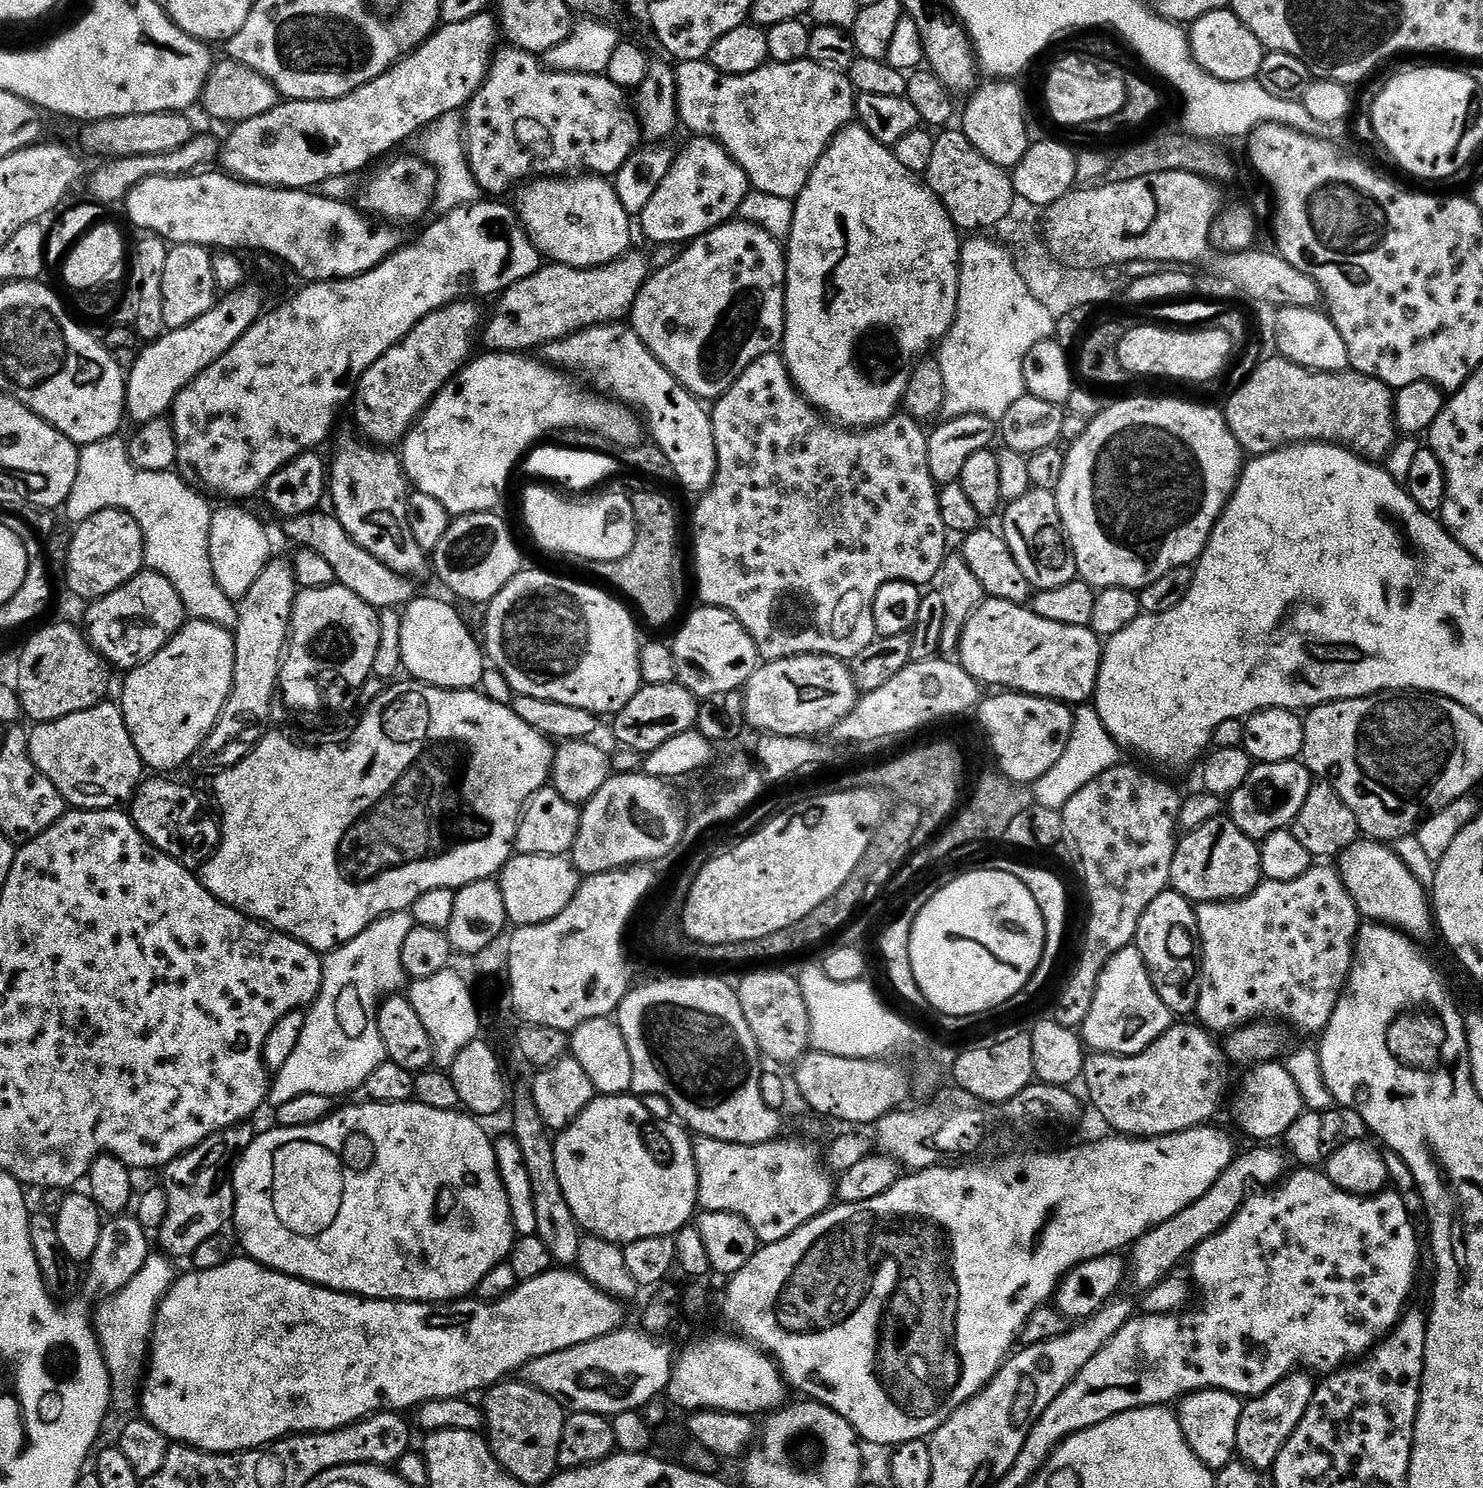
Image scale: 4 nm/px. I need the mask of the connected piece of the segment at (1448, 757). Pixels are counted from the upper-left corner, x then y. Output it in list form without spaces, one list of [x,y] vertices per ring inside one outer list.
[[[1408,694],[1403,698],[1363,696],[1353,700],[1339,700],[1311,709],[1304,720],[1303,763],[1317,777],[1329,772],[1331,787],[1354,810],[1356,828],[1364,831],[1369,841],[1393,842],[1400,836],[1399,828],[1423,821],[1429,813],[1442,811],[1451,802],[1446,800],[1444,778],[1450,772],[1452,758],[1464,744],[1462,705],[1445,696]]]

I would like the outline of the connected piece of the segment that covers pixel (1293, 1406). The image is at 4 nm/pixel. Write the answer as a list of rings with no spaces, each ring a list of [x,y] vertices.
[[[1290,1384],[1286,1390],[1283,1388],[1277,1386],[1262,1396],[1251,1397],[1244,1404],[1243,1412],[1239,1416],[1236,1450],[1239,1459],[1253,1469],[1268,1470],[1275,1464],[1282,1446],[1302,1420],[1316,1389],[1314,1384]]]

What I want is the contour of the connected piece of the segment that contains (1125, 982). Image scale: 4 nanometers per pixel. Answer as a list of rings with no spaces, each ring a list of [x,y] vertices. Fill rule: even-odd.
[[[1134,946],[1110,956],[1090,999],[1092,1005],[1082,1025],[1082,1039],[1093,1053],[1137,1056],[1174,1023],[1172,1011],[1162,1002],[1160,988],[1144,962],[1144,955]]]

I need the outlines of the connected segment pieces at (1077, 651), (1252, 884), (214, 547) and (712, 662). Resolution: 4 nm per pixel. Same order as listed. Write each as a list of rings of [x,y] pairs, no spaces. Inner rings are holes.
[[[988,598],[983,601],[965,624],[961,634],[958,663],[981,685],[1001,684],[1000,688],[1013,693],[1045,696],[1063,701],[1069,706],[1087,705],[1095,697],[1100,677],[1100,662],[1104,658],[1104,644],[1088,626],[1070,626],[1050,622],[1023,604]]]
[[[1213,818],[1204,821],[1188,837],[1181,839],[1178,844],[1174,862],[1172,863],[1171,887],[1181,896],[1191,900],[1193,905],[1219,904],[1221,900],[1241,900],[1249,896],[1262,883],[1262,858],[1260,844],[1252,840],[1230,818]]]
[[[236,508],[212,512],[209,552],[218,585],[235,602],[243,599],[274,556],[273,546],[267,541],[265,521],[248,512],[239,512]]]
[[[700,606],[684,624],[684,636],[688,639],[693,662],[720,694],[740,692],[762,666],[760,648],[740,620],[743,619],[736,612],[727,608]]]

